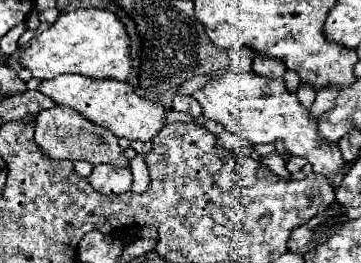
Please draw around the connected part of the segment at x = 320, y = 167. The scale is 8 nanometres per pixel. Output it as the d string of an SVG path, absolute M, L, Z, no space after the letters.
M228 72L216 80L206 82L206 86L196 90L192 96L202 106L204 118L220 122L226 132L238 134L250 144L282 144L290 154L306 158L312 164L314 172L328 178L332 188L338 188L342 184L344 160L338 146L318 146L318 122L308 116L308 110L298 102L296 94L286 90L284 80L258 76L254 72Z

